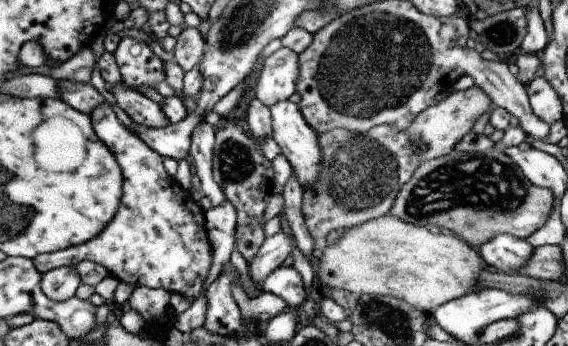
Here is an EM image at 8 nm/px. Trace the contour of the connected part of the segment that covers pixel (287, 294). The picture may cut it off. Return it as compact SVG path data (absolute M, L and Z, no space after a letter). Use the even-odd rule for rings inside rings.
M279 265L261 283L261 289L273 293L293 310L310 306L303 279L293 265Z

